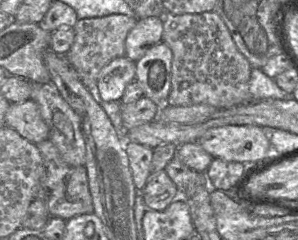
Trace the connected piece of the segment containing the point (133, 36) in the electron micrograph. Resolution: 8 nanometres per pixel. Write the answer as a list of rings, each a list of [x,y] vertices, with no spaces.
[[[163,16],[138,19],[125,40],[126,56],[137,62],[153,45],[163,41]]]

